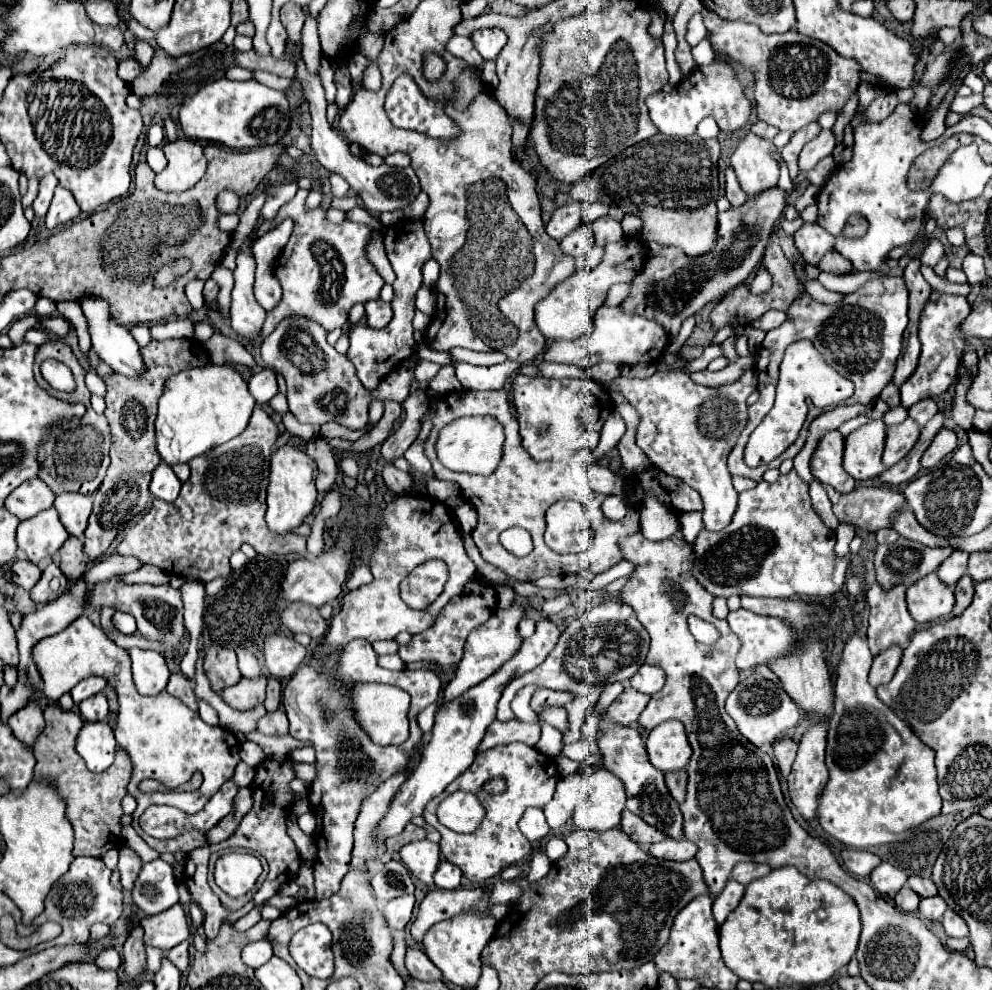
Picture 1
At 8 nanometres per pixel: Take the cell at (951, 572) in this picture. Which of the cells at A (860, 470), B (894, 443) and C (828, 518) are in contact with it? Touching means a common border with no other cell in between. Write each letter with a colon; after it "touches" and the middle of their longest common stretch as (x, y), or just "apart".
A: apart
B: apart
C: apart

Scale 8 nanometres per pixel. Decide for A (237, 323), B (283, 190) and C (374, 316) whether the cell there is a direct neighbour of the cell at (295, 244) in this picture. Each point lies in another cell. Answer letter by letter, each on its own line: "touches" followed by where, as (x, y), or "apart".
A: touches (261, 327)
B: touches (282, 206)
C: touches (371, 300)

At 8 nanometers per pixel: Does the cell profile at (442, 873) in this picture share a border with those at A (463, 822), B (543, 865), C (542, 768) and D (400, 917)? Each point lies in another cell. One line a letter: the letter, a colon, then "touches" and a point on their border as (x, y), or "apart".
A: apart
B: apart
C: touches (456, 866)
D: apart

